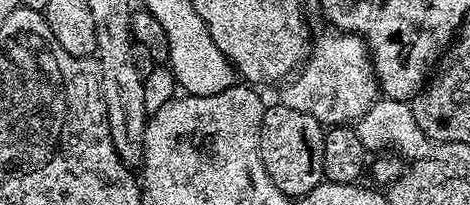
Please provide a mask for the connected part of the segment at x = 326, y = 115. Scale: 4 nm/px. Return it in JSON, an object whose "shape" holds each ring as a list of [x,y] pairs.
{"shape":[[[336,29],[331,32],[322,45],[322,65],[316,66],[312,74],[286,86],[279,99],[283,106],[308,113],[324,127],[355,122],[370,110],[366,104],[366,79],[375,79],[373,64],[363,40],[358,35],[341,33]]]}

